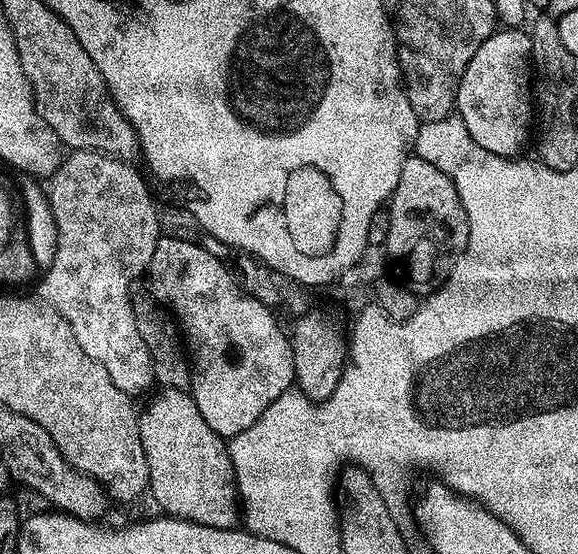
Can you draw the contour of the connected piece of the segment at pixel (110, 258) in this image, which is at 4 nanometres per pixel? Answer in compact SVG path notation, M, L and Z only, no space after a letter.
M71 151L64 158L49 179L51 219L55 222L55 256L43 279L43 287L47 290L46 302L61 313L65 321L69 321L69 329L73 329L73 337L77 337L81 349L85 349L85 353L89 353L89 357L109 373L117 389L132 397L138 397L142 391L150 392L155 374L149 345L145 345L137 329L131 286L135 279L144 278L153 249L157 249L161 237L159 211L151 200L146 181L135 169L132 164L122 163L120 159L103 155L100 151Z

